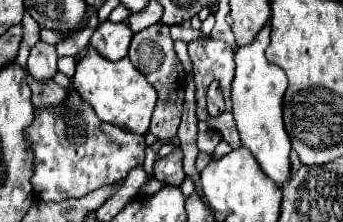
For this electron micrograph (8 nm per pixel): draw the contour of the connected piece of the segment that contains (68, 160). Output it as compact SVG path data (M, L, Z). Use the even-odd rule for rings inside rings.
M69 87L69 93L71 93L71 95L69 95L69 99L67 99L65 105L55 107L55 109L37 109L37 111L35 111L35 119L33 119L31 127L27 129L27 139L33 143L33 153L35 153L35 167L33 167L31 183L33 183L33 191L35 191L37 199L41 199L41 201L63 201L63 199L69 199L69 197L85 197L87 193L91 193L91 191L95 191L95 189L99 189L99 187L103 187L103 185L111 185L111 183L115 183L115 181L119 181L119 179L125 179L127 173L129 173L135 165L141 165L143 159L145 159L145 137L143 137L143 135L133 135L133 133L129 133L129 131L103 131L103 129L101 129L103 121L97 119L97 115L93 113L93 109L77 95L77 91L75 91L73 87Z

